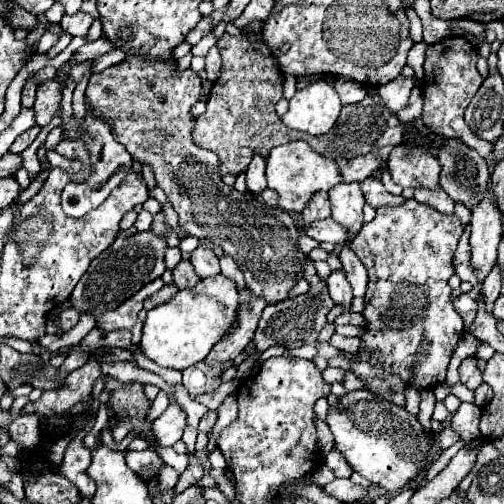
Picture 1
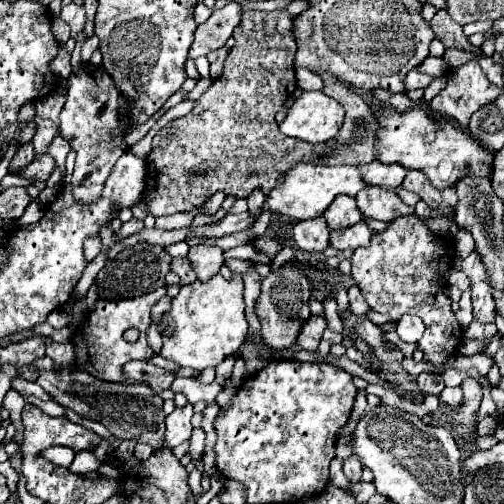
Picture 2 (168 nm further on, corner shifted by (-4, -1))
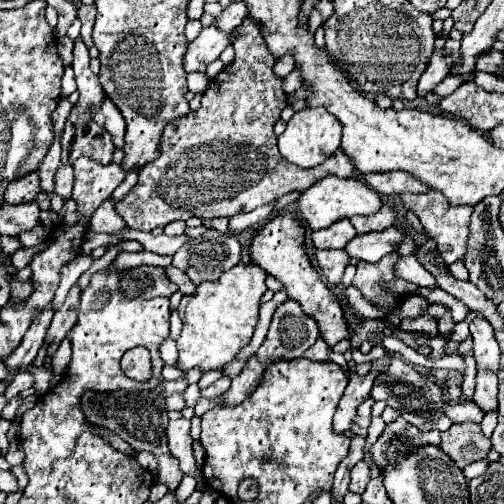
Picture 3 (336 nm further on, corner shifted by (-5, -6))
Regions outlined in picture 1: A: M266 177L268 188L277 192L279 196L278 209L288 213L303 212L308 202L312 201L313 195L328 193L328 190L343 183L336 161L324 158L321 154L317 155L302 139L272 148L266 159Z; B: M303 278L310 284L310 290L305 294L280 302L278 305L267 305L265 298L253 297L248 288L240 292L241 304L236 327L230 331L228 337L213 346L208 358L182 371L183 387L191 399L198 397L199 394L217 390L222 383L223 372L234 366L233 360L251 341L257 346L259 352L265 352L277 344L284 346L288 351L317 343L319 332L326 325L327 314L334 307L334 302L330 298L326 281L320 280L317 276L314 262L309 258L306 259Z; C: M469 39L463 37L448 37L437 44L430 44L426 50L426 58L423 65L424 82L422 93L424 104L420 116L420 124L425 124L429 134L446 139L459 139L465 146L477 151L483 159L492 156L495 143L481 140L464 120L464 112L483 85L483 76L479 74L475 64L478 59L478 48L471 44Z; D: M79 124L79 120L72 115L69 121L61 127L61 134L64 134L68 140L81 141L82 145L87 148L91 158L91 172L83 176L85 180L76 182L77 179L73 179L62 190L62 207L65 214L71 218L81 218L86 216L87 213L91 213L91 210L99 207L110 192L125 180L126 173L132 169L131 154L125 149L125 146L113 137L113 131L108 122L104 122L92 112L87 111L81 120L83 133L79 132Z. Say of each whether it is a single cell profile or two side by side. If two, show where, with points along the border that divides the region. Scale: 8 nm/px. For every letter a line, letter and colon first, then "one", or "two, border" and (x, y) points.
A: one
B: two, border (267, 305), (260, 314), (252, 337), (253, 340)
C: one
D: one

